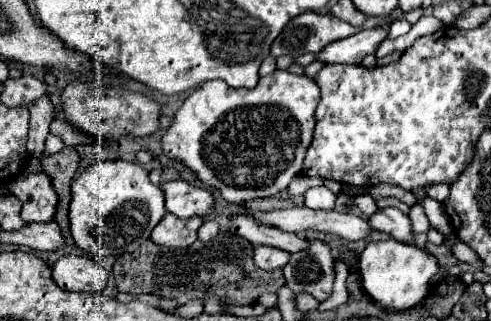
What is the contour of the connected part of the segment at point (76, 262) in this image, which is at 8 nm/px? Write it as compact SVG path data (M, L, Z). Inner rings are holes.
M64 255L52 265L54 281L68 291L104 291L108 271L96 261L78 255Z

